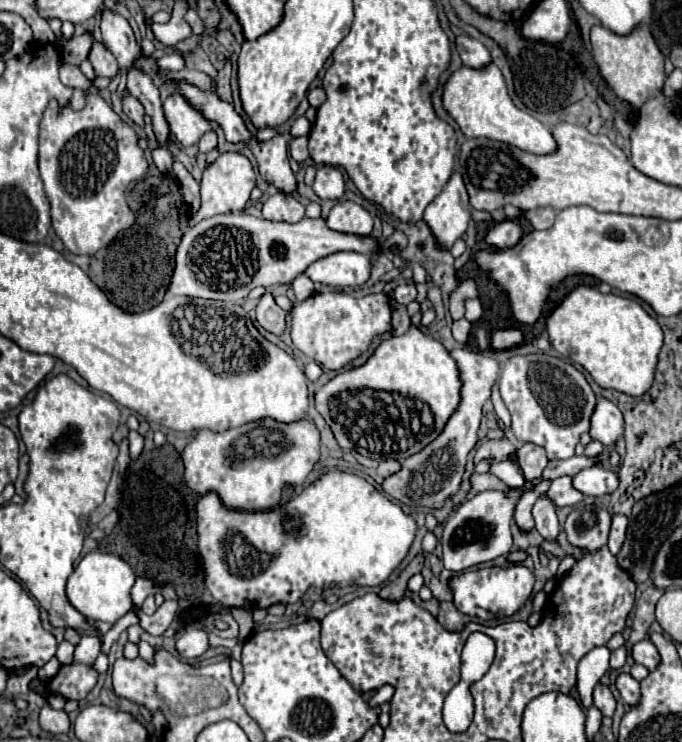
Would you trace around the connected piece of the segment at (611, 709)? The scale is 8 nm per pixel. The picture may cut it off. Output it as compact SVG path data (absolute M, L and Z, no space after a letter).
M597 685L595 691L593 691L593 701L595 701L595 707L605 715L605 717L613 717L615 713L615 697L613 693L609 691L609 687L605 685Z

